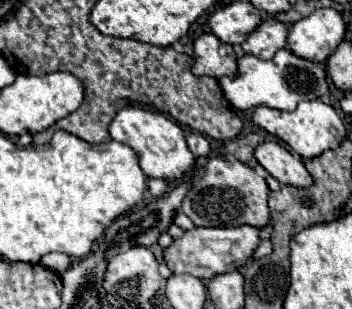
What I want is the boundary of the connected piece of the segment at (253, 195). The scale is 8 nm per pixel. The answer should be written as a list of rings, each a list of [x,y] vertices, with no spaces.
[[[211,158],[207,162],[205,174],[193,184],[185,196],[181,212],[187,214],[195,226],[215,226],[215,228],[235,228],[235,226],[253,226],[265,228],[271,224],[271,210],[267,206],[269,188],[267,182],[247,164],[229,158]]]

